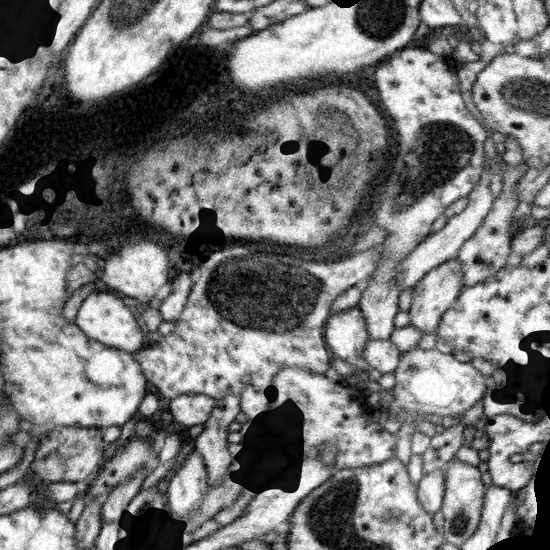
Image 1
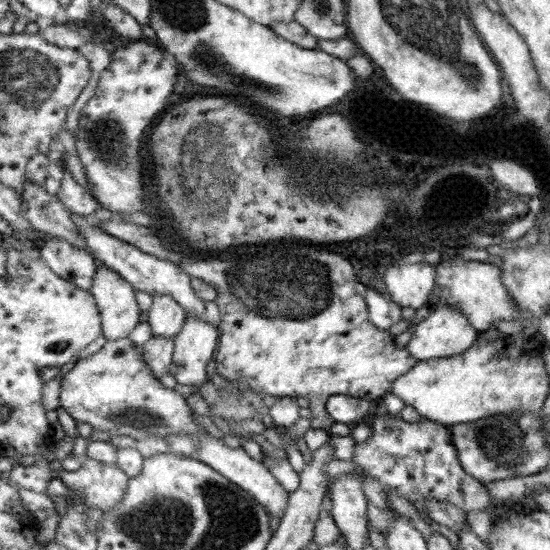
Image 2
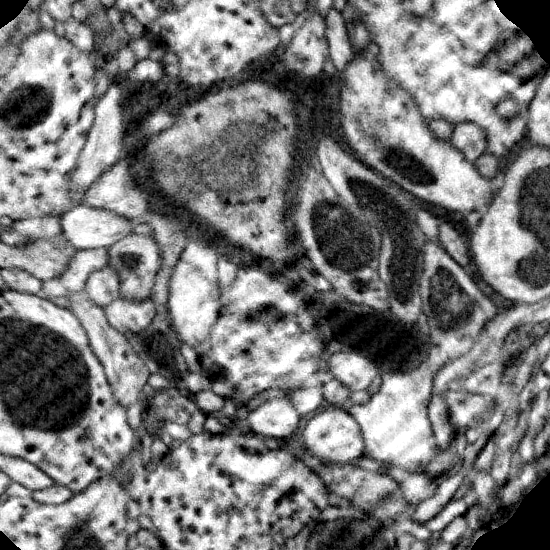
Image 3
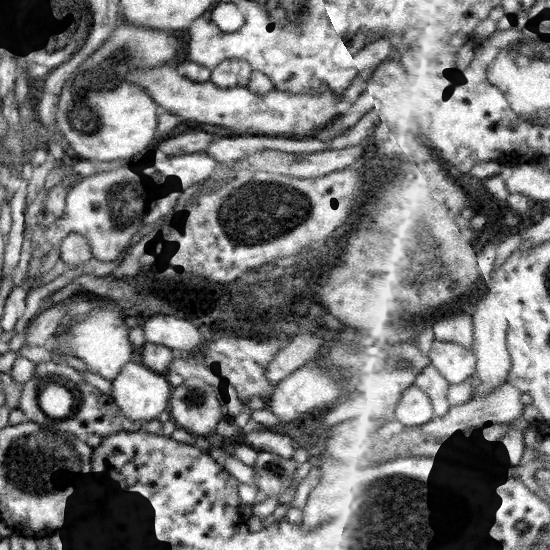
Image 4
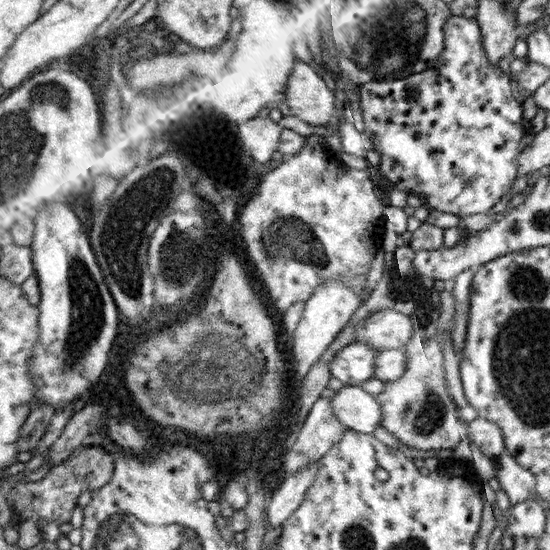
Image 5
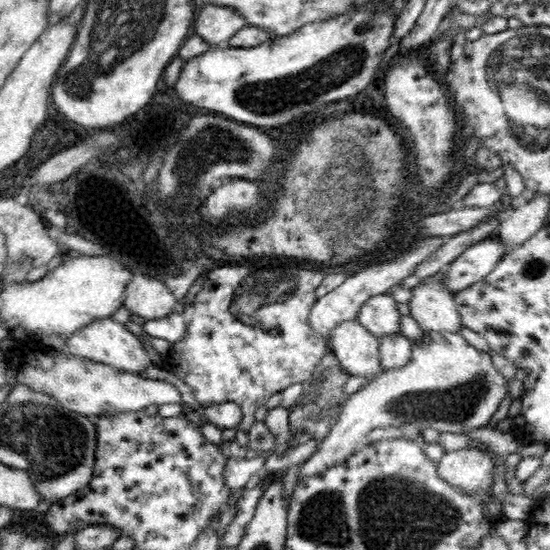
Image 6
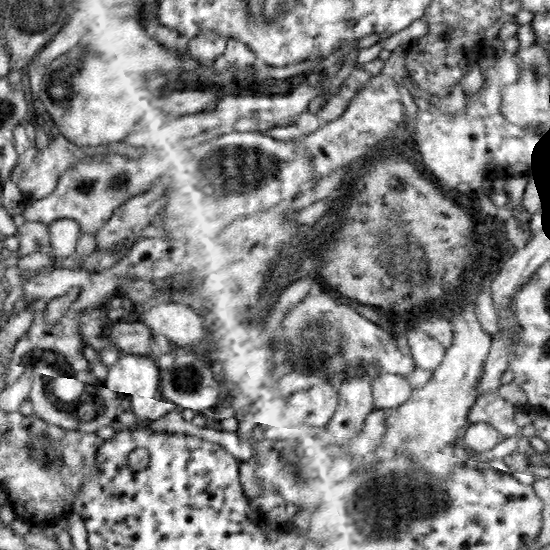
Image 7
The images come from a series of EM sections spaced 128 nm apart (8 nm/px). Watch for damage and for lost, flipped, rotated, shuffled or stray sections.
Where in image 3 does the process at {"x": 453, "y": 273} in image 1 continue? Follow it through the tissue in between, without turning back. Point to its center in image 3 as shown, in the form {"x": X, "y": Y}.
{"x": 88, "y": 228}

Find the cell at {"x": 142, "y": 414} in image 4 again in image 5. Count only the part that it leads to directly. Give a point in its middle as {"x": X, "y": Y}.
{"x": 309, "y": 94}

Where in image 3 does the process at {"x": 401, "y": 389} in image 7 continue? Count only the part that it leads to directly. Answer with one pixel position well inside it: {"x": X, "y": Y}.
{"x": 103, "y": 287}

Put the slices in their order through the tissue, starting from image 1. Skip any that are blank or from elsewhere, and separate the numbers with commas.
1, 2, 6, 5, 3, 4, 7

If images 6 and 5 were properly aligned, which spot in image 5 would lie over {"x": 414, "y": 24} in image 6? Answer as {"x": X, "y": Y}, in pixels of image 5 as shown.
{"x": 47, "y": 446}

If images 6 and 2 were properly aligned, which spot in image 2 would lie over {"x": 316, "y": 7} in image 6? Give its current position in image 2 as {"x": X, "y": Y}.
{"x": 238, "y": 4}

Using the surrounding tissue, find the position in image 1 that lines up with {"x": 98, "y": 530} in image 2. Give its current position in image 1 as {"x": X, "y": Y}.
{"x": 448, "y": 522}

